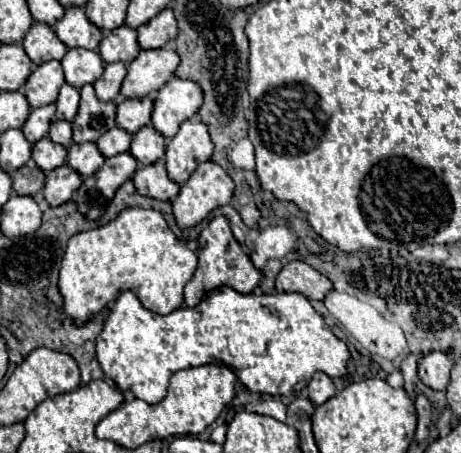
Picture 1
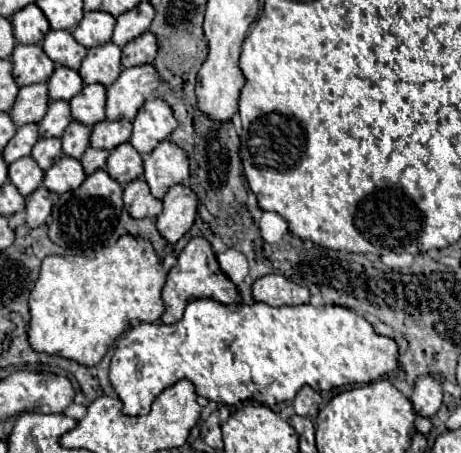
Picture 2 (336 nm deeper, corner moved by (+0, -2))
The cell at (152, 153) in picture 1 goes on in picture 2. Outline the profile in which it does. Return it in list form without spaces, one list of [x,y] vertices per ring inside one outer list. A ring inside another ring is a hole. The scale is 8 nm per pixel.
[[[130,143],[118,145],[112,155],[108,157],[106,171],[112,179],[116,179],[120,185],[126,185],[138,177],[142,177],[142,155],[136,153],[136,149]]]

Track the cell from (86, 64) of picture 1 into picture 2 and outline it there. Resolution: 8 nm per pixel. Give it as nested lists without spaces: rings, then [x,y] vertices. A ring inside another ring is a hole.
[[[56,67],[52,77],[46,81],[48,85],[48,99],[52,101],[70,101],[76,93],[80,93],[82,89],[82,77],[78,75],[78,71],[74,69],[64,69],[64,67]]]

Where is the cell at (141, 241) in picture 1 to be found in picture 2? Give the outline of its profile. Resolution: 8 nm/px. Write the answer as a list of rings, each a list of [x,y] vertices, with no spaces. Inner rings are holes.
[[[122,235],[112,247],[94,251],[92,255],[74,257],[46,257],[40,267],[38,281],[30,293],[30,323],[28,323],[28,343],[34,351],[46,355],[60,355],[64,359],[76,361],[84,367],[94,367],[102,361],[108,347],[116,341],[120,333],[136,323],[154,323],[164,313],[164,301],[160,297],[166,283],[166,271],[156,257],[152,243],[142,237]]]

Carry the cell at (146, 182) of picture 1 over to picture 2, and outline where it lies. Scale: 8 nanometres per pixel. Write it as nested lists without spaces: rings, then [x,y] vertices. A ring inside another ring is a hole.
[[[136,179],[124,187],[124,209],[134,219],[144,219],[144,217],[152,219],[162,213],[162,201],[156,201],[150,195],[148,183],[144,179]]]

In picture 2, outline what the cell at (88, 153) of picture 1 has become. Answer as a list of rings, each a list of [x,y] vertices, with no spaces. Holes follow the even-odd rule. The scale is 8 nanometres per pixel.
[[[62,157],[56,165],[52,165],[44,175],[44,187],[52,193],[66,193],[72,189],[78,189],[86,179],[86,173],[80,165],[80,161],[72,157]]]

